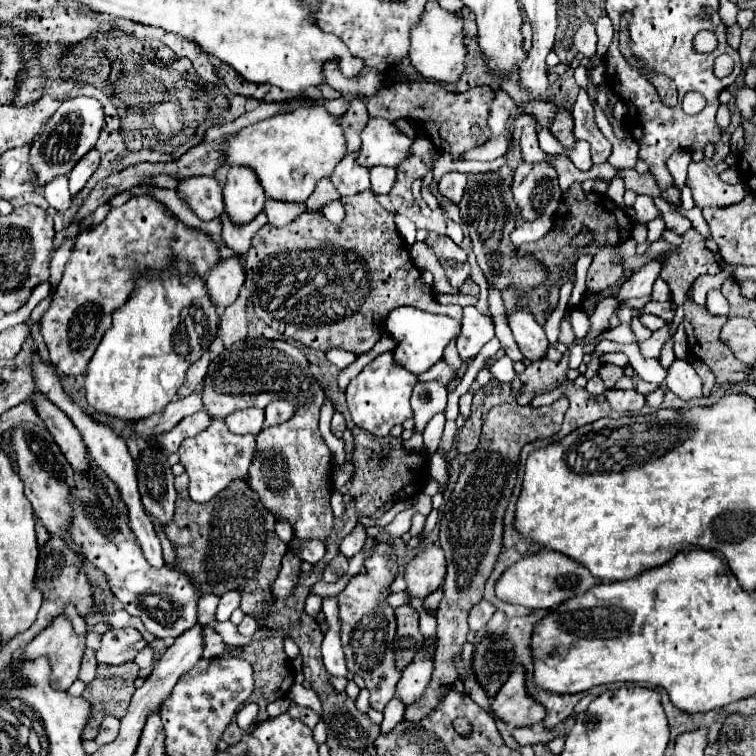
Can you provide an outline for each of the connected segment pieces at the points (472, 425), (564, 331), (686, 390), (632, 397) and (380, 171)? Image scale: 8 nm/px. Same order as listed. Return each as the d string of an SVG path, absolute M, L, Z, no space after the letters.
M480 389L472 399L470 417L466 419L464 427L458 433L458 451L462 451L462 453L474 451L474 445L478 445L480 427L482 427L482 403L484 403L484 399L486 399L486 391Z
M562 319L562 325L560 325L560 339L558 339L562 345L566 345L566 347L570 347L574 341L576 341L576 335L574 335L574 331L572 331L572 325L566 321L566 319Z
M674 359L674 363L668 367L668 375L664 381L666 381L668 389L672 389L672 393L682 397L684 401L702 395L700 375L692 367L692 363L688 363L684 359Z
M610 389L606 391L606 399L616 411L640 411L646 405L646 397L634 389L628 389L628 391Z
M372 167L372 191L376 195L386 195L396 183L396 169L394 167Z

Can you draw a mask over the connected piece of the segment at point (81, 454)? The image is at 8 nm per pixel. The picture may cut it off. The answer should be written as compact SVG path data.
M34 391L30 399L36 399L36 413L44 421L46 429L56 439L60 451L64 451L64 457L74 467L76 473L88 471L88 449L80 437L80 431L76 431L74 423L60 411L48 397L44 397L40 391Z

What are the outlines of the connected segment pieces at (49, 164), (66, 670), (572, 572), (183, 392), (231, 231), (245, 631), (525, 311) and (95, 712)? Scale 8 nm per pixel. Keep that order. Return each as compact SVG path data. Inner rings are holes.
M74 97L64 101L54 117L48 121L44 131L34 139L32 151L30 151L30 163L36 171L34 183L44 187L58 175L70 175L72 167L86 155L90 149L94 149L96 139L104 127L104 105L92 97Z
M58 615L22 651L24 659L46 655L52 665L52 685L68 689L76 679L86 651L86 635L78 635L66 615Z
M540 551L538 555L524 557L516 565L504 571L500 581L496 583L496 595L504 599L506 603L524 605L530 609L552 609L564 603L568 597L582 595L592 589L592 585L600 585L602 579L596 579L588 567L580 567L580 563L574 563L574 559L568 559L566 555L558 551Z
M204 353L188 371L186 371L186 379L184 385L178 391L178 397L188 397L190 393L194 393L198 389L198 385L204 381L204 375L208 371L208 353Z
M222 213L220 221L222 221L222 239L224 239L226 247L244 255L250 249L252 237L268 223L268 217L264 213L260 213L260 215L256 215L256 219L236 225L236 223L232 223L232 219L228 219L228 215Z
M246 615L244 617L244 621L238 625L238 631L242 633L242 635L246 635L246 637L252 637L254 635L254 631L258 629L260 625L256 623L256 619L254 617L250 617L250 615Z
M514 307L512 311L506 313L506 321L508 327L512 329L514 341L518 343L522 355L530 361L542 359L546 357L546 349L548 349L548 339L546 333L542 329L542 325L536 323L532 311L528 307Z
M128 661L124 665L98 665L96 679L86 685L82 697L92 701L92 717L82 737L96 739L100 723L106 715L122 719L128 711L130 699L136 691L134 681L138 677L138 665Z

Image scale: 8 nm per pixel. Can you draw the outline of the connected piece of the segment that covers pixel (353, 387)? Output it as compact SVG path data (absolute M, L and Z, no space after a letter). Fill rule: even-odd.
M392 353L378 355L372 363L368 363L360 371L358 377L350 381L346 389L348 409L352 413L356 427L376 437L386 437L394 425L410 419L412 417L410 395L412 395L412 387L416 385L416 379L418 377L412 375L410 371L404 371L404 367L396 367L396 363L392 363Z

